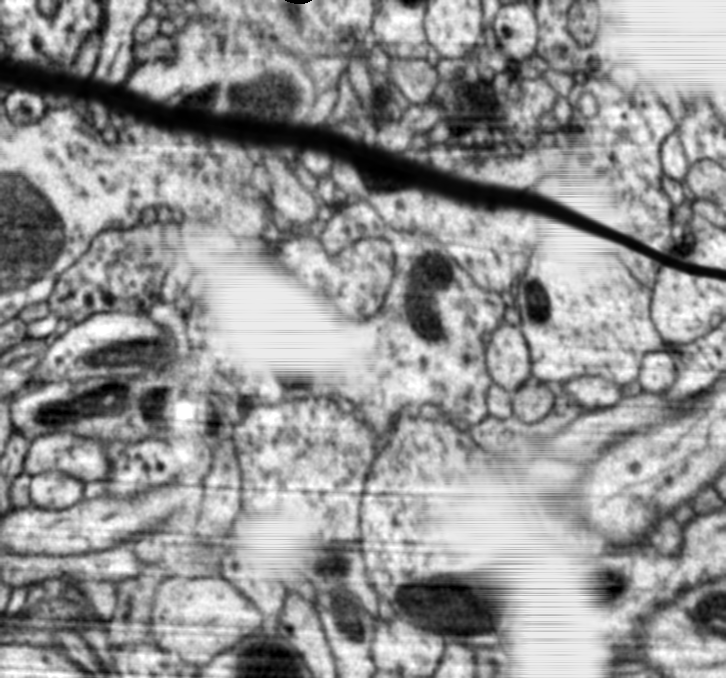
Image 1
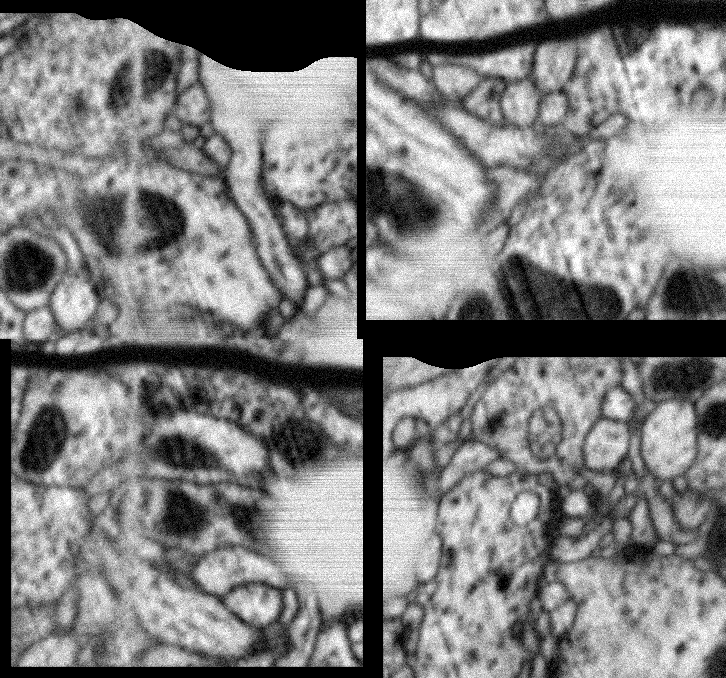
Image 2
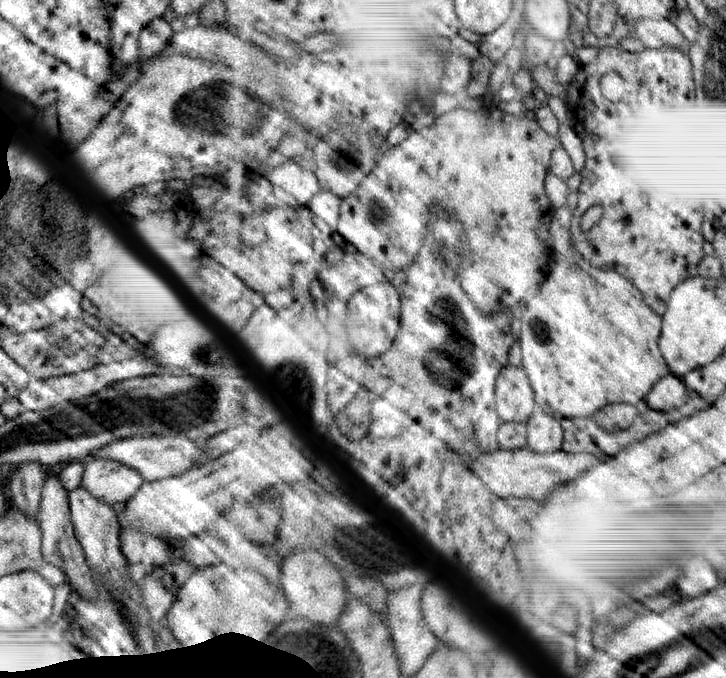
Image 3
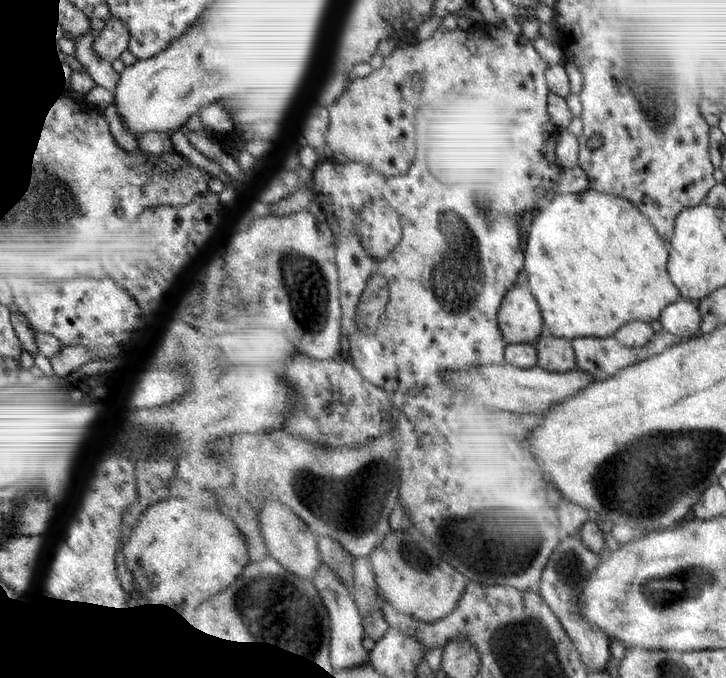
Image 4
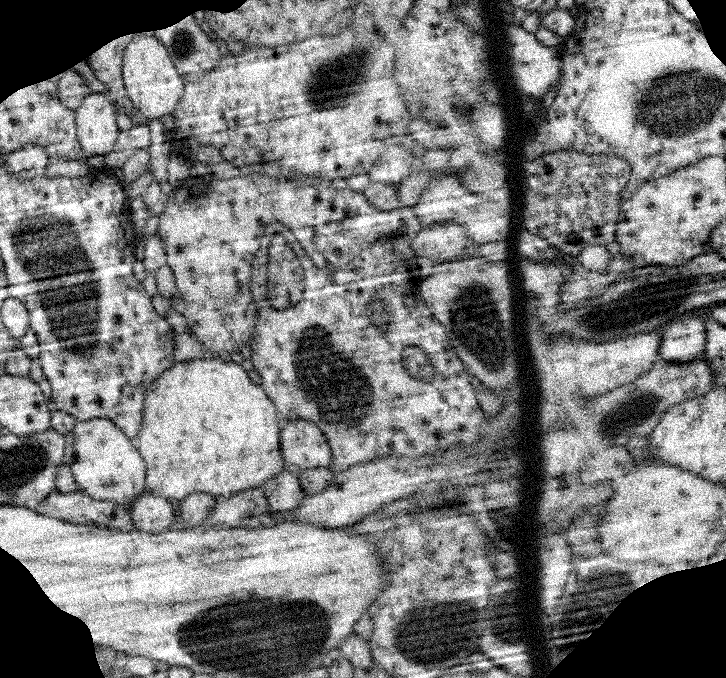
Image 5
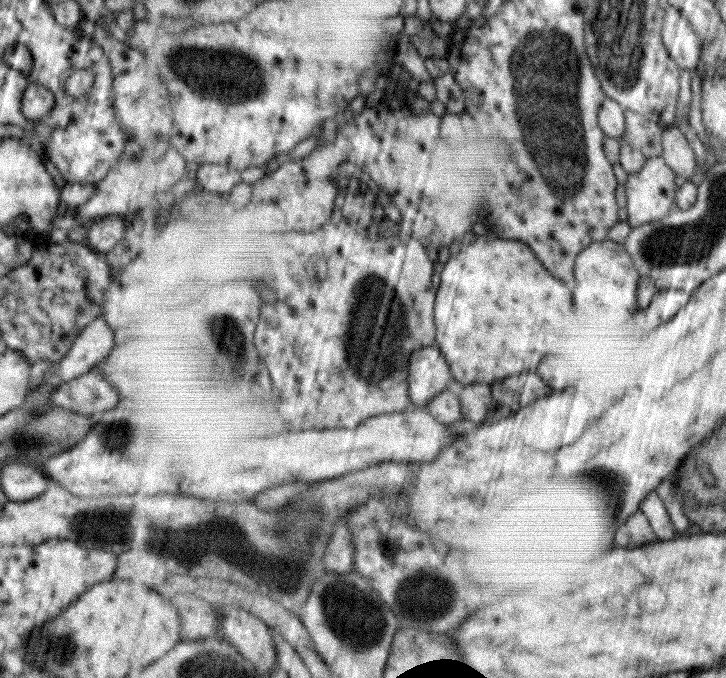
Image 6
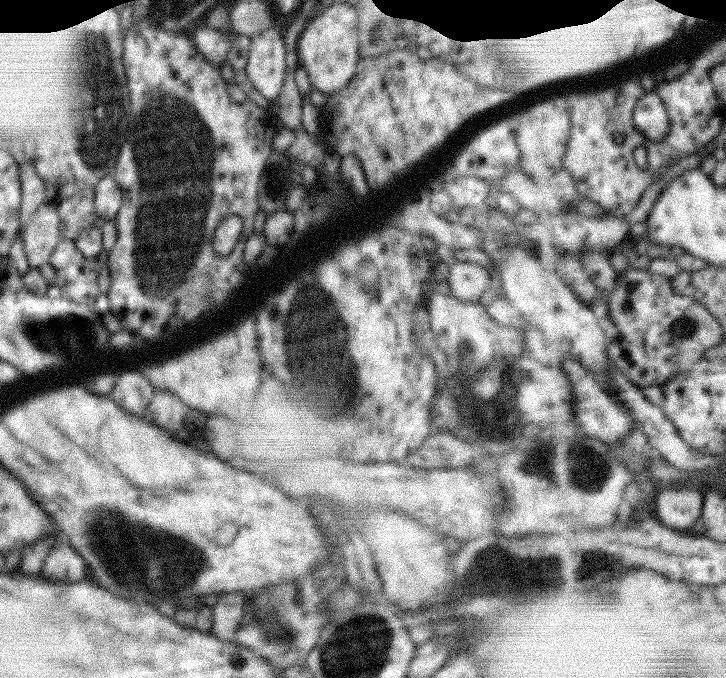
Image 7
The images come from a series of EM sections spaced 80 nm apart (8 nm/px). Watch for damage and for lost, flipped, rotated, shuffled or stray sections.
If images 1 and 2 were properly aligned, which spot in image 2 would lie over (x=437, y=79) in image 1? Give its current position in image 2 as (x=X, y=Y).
(x=675, y=502)

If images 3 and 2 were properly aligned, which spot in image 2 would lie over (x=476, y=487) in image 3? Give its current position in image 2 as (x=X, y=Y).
(x=576, y=163)

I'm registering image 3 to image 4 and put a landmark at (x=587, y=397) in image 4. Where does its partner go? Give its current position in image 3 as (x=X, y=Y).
(x=573, y=477)

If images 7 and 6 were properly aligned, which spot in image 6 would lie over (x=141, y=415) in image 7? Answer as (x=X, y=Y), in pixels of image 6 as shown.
(x=554, y=388)

